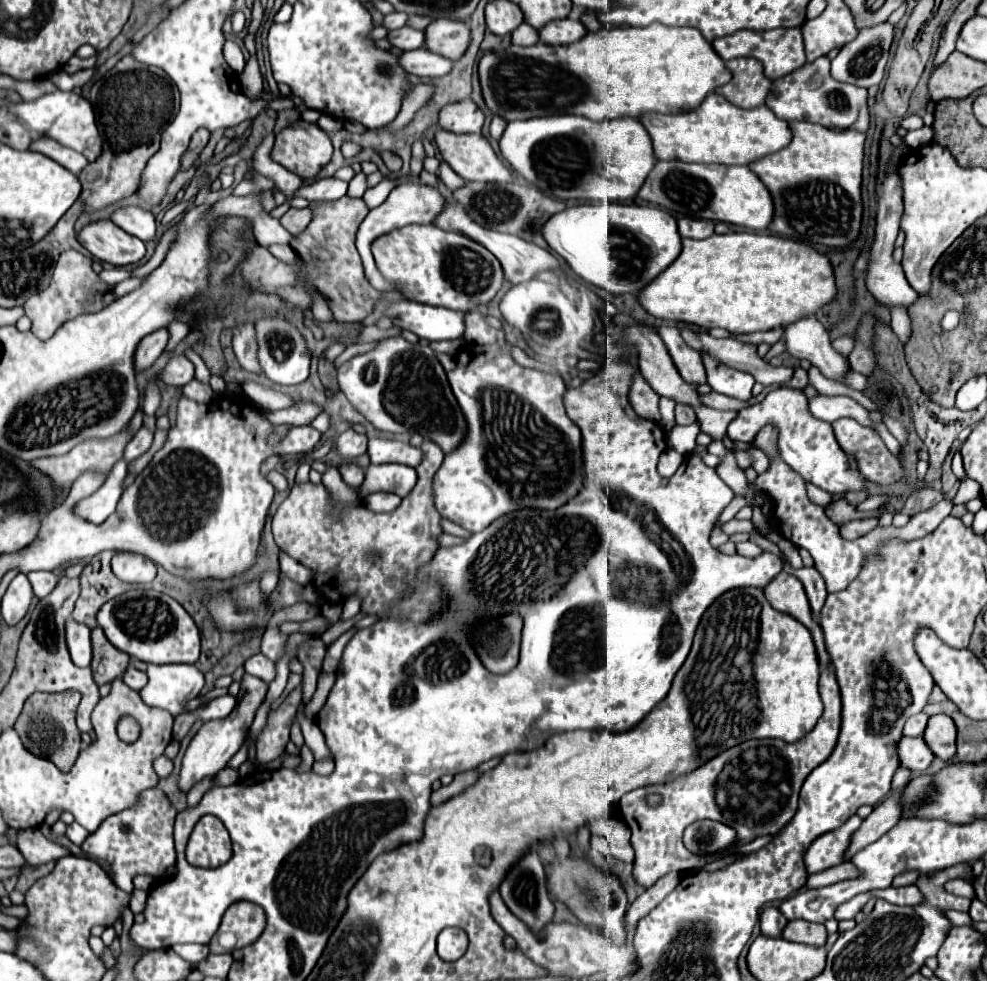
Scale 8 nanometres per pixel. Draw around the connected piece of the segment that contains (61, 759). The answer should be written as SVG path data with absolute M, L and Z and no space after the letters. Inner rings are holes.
M73 689L61 691L61 693L33 693L25 701L23 713L19 715L15 723L15 729L25 749L37 757L49 759L61 771L69 771L73 767L73 761L79 757L81 733L75 725L75 711L77 711L79 701L81 701L81 693Z

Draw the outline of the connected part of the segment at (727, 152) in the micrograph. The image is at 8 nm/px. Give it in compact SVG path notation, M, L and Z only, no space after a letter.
M711 93L693 111L675 115L645 113L645 117L641 117L641 123L649 131L655 155L661 161L751 165L765 155L787 147L793 137L789 123L775 117L775 113L765 105L755 109L741 109L719 93Z

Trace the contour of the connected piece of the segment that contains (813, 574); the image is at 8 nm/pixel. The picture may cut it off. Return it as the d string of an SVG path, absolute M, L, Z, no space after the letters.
M784 561L783 571L795 575L803 583L807 597L809 597L809 603L811 603L811 609L817 615L825 603L825 597L827 597L827 589L825 589L825 581L823 581L821 573L817 569L807 569L807 567L795 570L787 561Z

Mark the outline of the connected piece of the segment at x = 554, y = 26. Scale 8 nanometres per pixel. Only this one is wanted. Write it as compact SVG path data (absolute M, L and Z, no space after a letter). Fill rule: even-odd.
M561 19L561 21L551 21L539 31L539 37L545 45L571 45L577 43L581 37L585 37L587 29L579 19Z

